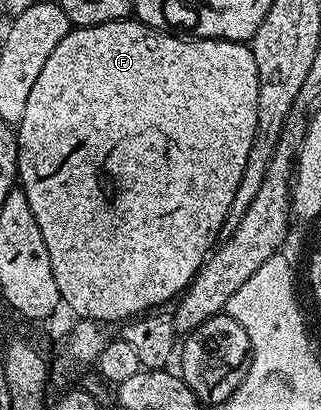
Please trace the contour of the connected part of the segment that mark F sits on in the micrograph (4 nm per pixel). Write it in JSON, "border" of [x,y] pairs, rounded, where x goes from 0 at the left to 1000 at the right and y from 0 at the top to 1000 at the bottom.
{"border":[[[393,44],[333,54],[308,63],[271,63],[268,68],[231,66],[171,112],[159,141],[134,159],[134,171],[121,178],[121,193],[109,198],[109,212],[97,229],[84,229],[84,259],[72,276],[62,302],[50,305],[53,324],[53,427],[59,432],[59,456],[84,473],[84,495],[97,502],[97,522],[109,522],[109,541],[121,541],[121,563],[134,571],[134,590],[146,600],[146,620],[159,620],[159,659],[171,668],[171,698],[184,698],[184,717],[199,749],[218,751],[231,761],[231,773],[268,780],[330,785],[327,780],[364,780],[389,785],[405,776],[424,776],[467,756],[498,754],[530,732],[548,734],[564,715],[586,702],[589,690],[614,676],[614,663],[629,644],[651,629],[651,617],[664,612],[688,576],[688,554],[707,532],[707,512],[720,512],[720,483],[732,483],[732,463],[745,463],[745,434],[757,434],[757,405],[769,405],[769,376],[782,368],[782,346],[794,346],[794,288],[807,268],[807,171],[794,171],[794,132],[773,105],[732,98],[620,98],[611,93],[579,93],[561,83],[530,83],[483,68],[461,68],[424,44]]]}

